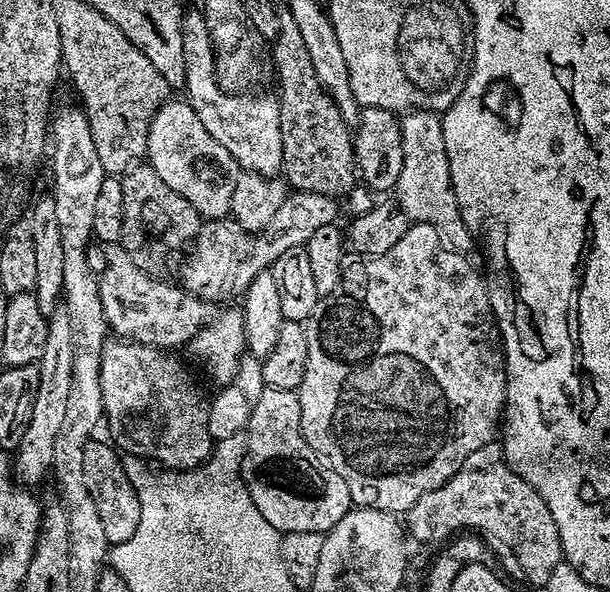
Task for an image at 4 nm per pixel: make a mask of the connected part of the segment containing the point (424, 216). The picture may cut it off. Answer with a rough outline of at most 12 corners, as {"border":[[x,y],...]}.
{"border":[[407,110],[394,203],[450,248],[473,237],[457,206],[440,113]]}

